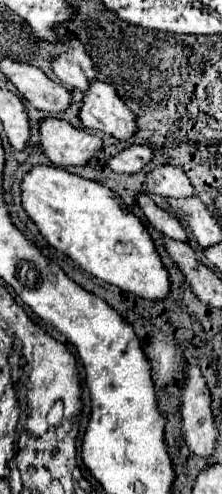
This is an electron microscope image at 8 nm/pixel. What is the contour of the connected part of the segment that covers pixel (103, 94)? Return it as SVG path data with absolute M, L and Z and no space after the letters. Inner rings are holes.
M92 82L84 94L80 120L84 128L106 132L116 140L130 140L136 134L134 112L128 110L116 90L106 82Z

